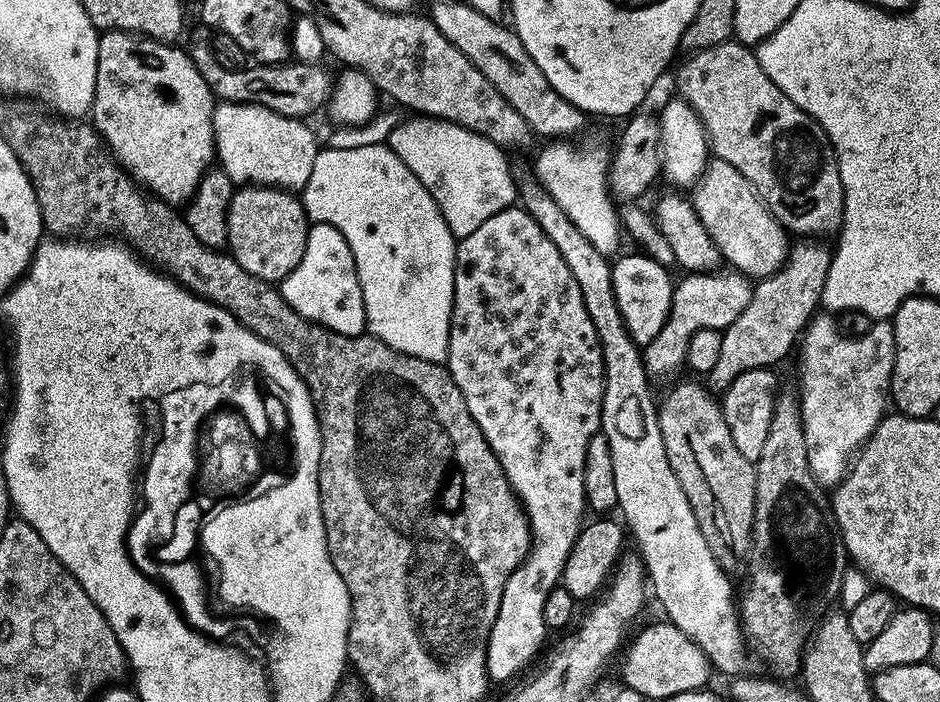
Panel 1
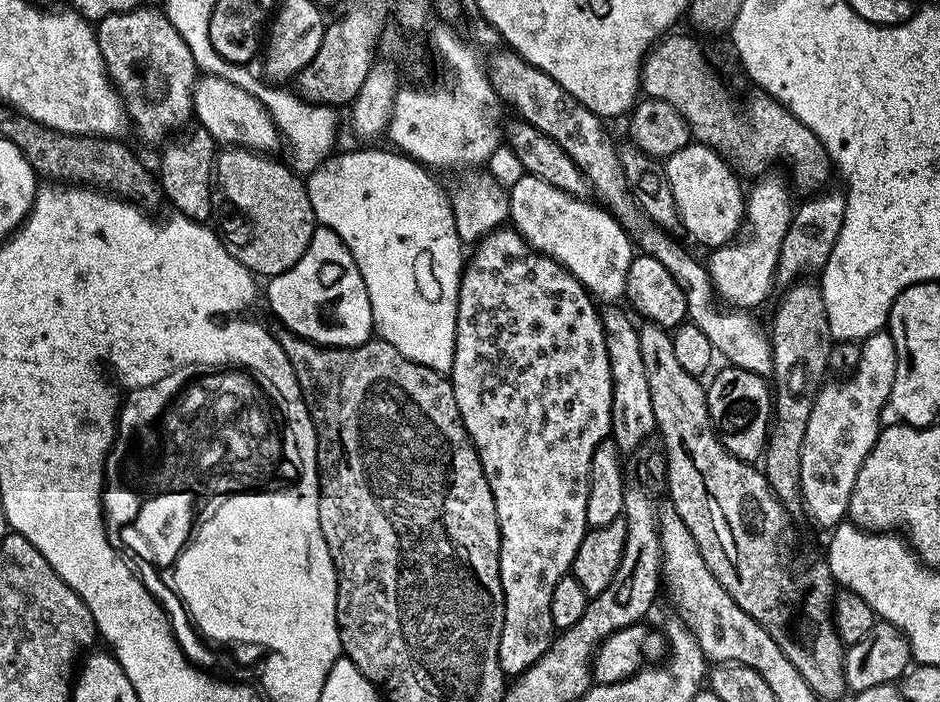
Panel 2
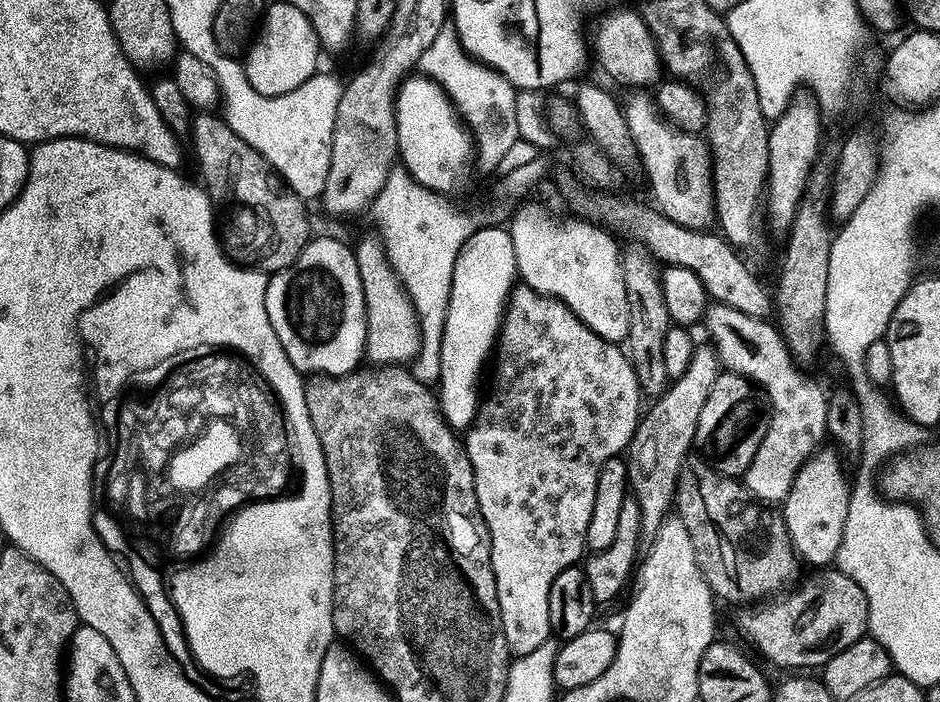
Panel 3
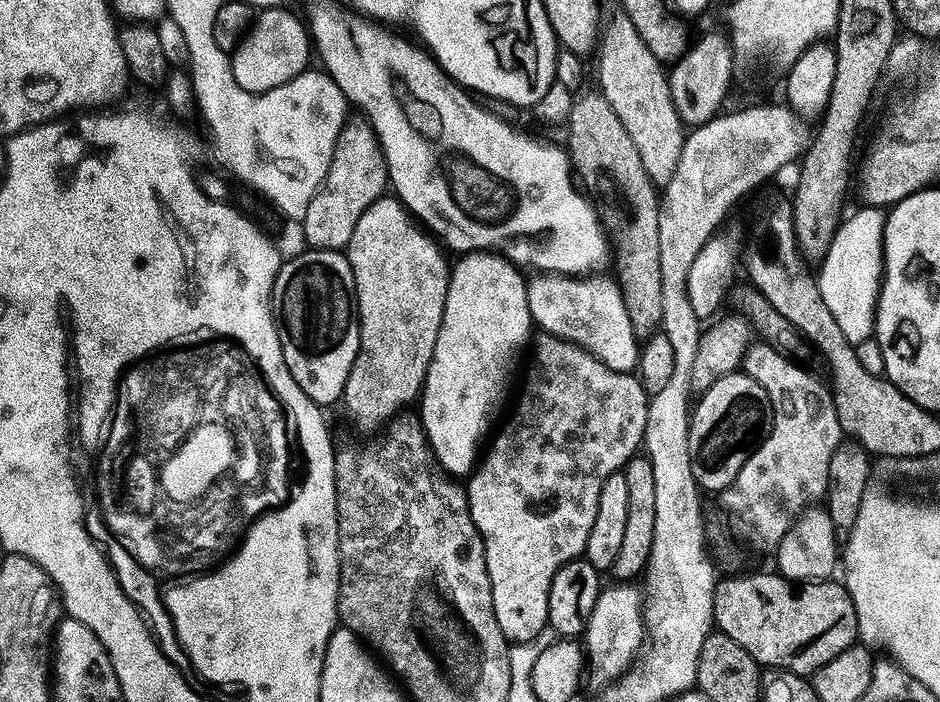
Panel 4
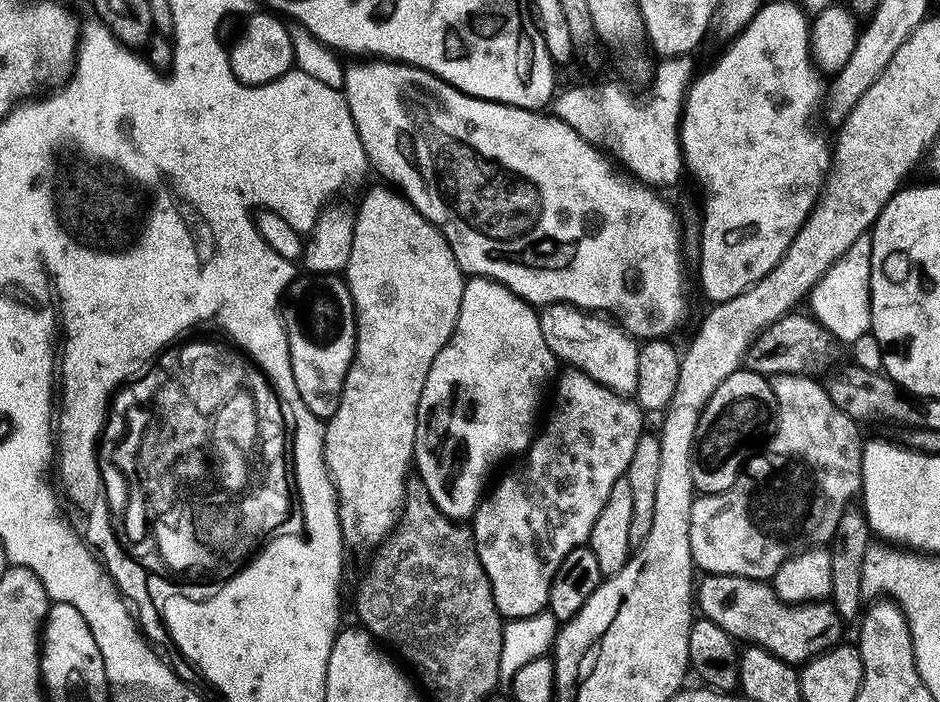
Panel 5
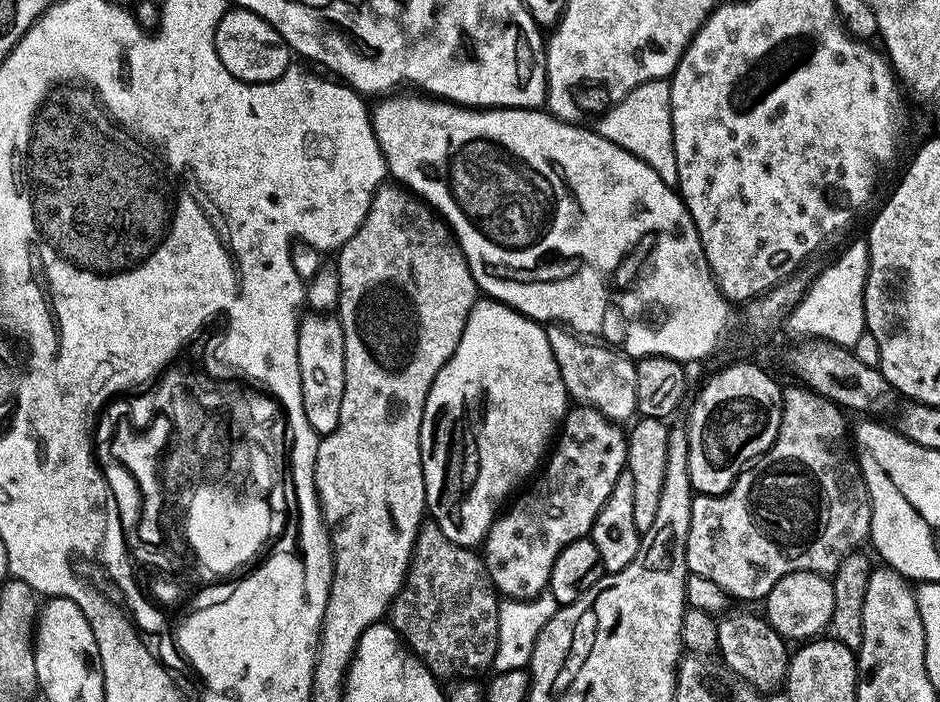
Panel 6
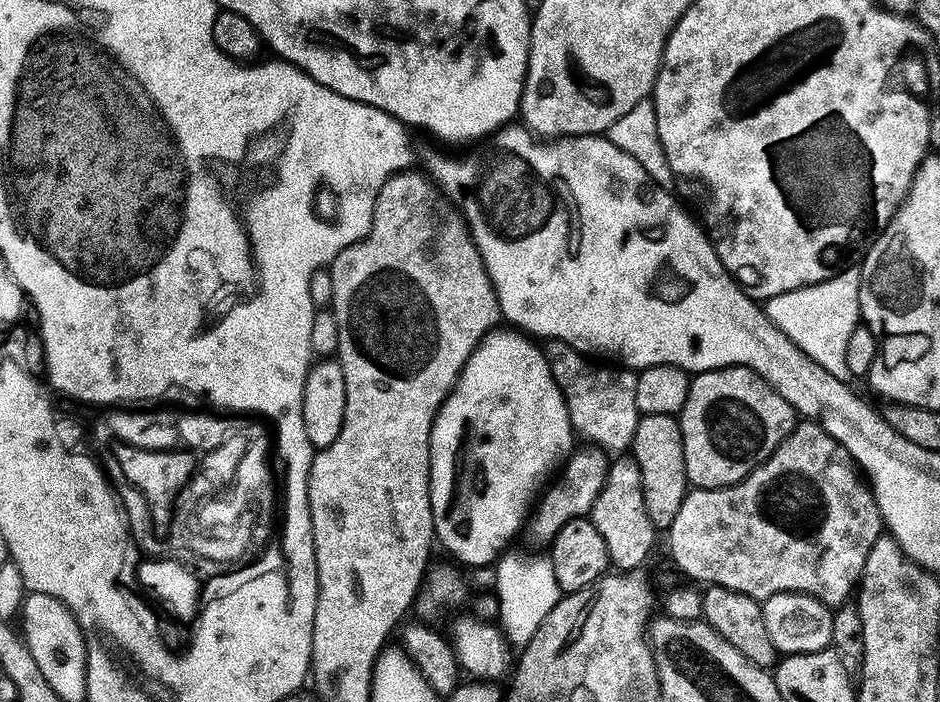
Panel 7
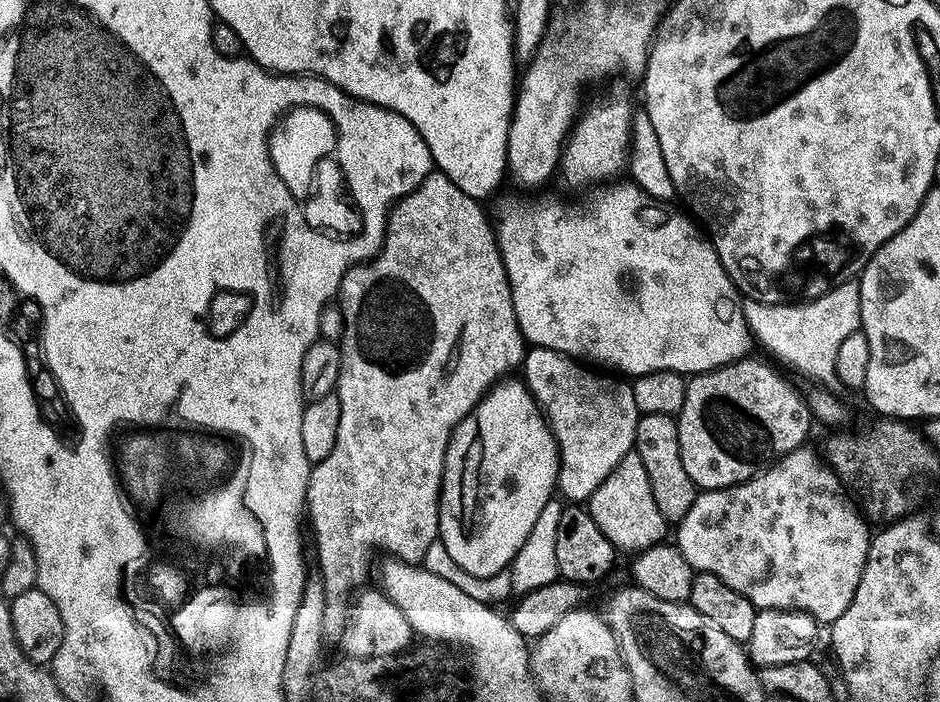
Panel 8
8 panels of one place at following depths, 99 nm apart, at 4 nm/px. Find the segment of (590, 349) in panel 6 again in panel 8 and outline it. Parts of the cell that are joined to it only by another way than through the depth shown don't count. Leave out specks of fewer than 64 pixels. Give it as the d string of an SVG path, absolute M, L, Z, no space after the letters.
M535 346L525 351L522 361L522 379L544 413L544 419L548 421L548 428L556 440L556 449L560 452L560 472L556 476L556 483L559 495L568 502L587 501L608 477L610 470L622 462L627 452L633 451L636 427L642 415L634 402L634 390L627 379L611 380L591 370L596 371L562 352Z

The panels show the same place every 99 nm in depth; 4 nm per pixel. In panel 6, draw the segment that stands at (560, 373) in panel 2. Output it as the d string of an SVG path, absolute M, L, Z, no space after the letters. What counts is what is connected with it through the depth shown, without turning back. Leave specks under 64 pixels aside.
M569 407L568 413L564 415L564 423L560 425L555 437L554 447L543 461L542 471L527 485L528 493L525 496L517 495L497 515L484 539L484 564L501 597L509 600L533 600L547 589L554 558L558 558L558 554L562 554L570 542L585 539L591 533L598 510L606 506L606 498L610 498L610 490L614 490L618 474L626 471L627 462L628 437L617 421L606 418L593 408Z

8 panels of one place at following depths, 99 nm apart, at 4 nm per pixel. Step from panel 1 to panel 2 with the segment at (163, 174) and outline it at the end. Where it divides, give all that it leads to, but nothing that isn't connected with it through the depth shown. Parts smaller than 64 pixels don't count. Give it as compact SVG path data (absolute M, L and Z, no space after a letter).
M148 11L107 16L99 21L95 34L108 76L124 101L129 121L140 124L142 139L163 141L193 119L192 94L196 91L198 69L190 46L186 46L167 15Z

